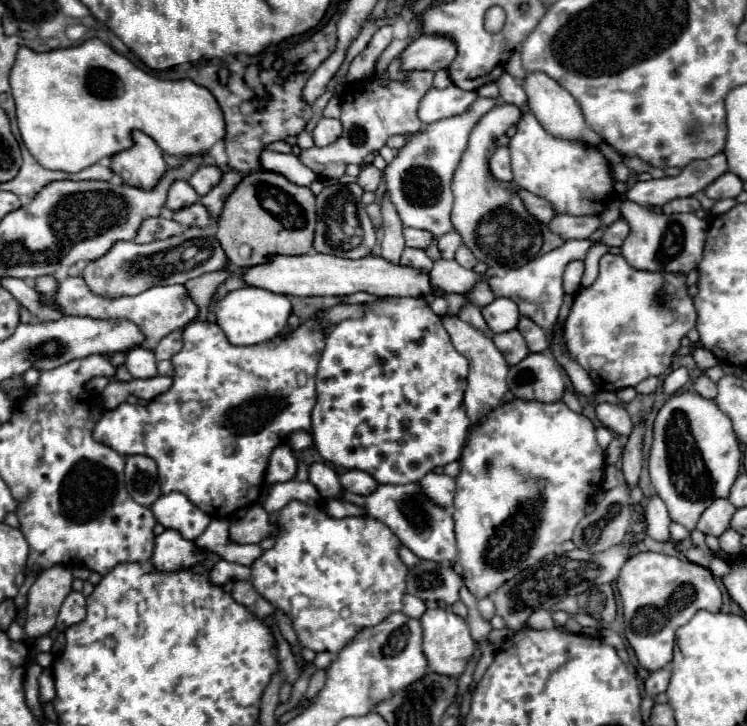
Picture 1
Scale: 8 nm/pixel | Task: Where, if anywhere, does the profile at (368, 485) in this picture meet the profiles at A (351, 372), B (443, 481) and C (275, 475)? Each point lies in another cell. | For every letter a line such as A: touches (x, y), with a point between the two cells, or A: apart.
A: touches (363, 471)
B: apart
C: apart

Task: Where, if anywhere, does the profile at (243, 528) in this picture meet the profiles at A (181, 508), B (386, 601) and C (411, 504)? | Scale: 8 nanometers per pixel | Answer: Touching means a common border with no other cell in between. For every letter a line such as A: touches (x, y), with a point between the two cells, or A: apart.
A: apart
B: touches (279, 528)
C: apart

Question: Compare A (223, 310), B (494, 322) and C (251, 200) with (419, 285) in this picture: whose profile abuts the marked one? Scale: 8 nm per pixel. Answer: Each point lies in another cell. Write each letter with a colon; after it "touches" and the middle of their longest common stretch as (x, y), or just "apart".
A: touches (267, 289)
B: apart
C: touches (276, 255)

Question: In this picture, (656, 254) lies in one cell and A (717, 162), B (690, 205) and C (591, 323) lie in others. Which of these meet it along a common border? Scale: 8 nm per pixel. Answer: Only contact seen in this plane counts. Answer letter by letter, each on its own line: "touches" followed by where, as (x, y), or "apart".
A: touches (636, 203)
B: touches (676, 212)
C: touches (649, 270)

